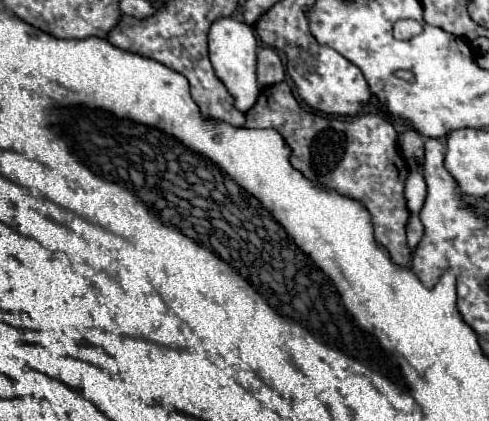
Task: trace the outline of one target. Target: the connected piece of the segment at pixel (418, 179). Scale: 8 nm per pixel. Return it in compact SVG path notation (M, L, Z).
M411 169L409 177L407 177L407 183L405 183L405 199L407 199L409 211L411 213L419 213L423 203L425 203L425 197L427 197L425 179L423 179L421 171Z

